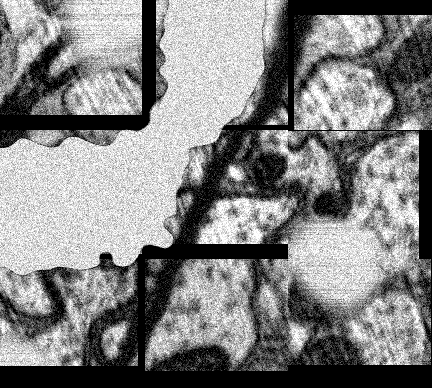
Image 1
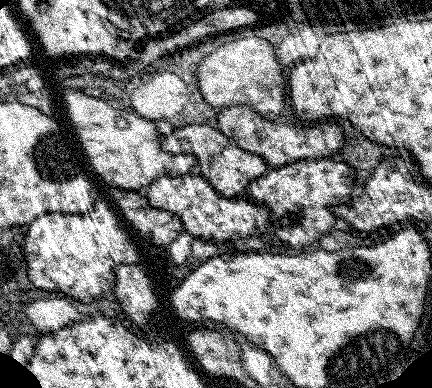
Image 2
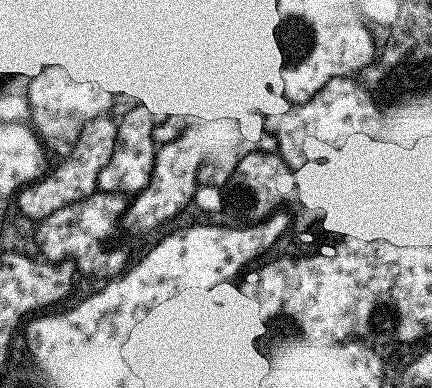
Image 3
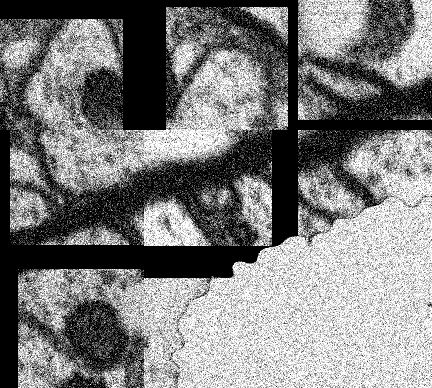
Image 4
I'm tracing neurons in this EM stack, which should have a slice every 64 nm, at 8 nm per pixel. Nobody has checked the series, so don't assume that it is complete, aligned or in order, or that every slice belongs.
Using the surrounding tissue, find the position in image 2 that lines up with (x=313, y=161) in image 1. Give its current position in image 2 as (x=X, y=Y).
(x=138, y=283)

